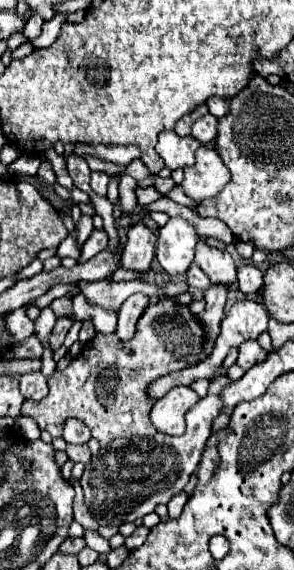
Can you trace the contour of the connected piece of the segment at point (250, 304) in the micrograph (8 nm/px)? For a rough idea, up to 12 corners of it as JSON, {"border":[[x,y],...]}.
{"border":[[241,299],[227,309],[211,355],[149,387],[161,399],[175,385],[217,377],[231,349],[267,329],[267,309]]}

